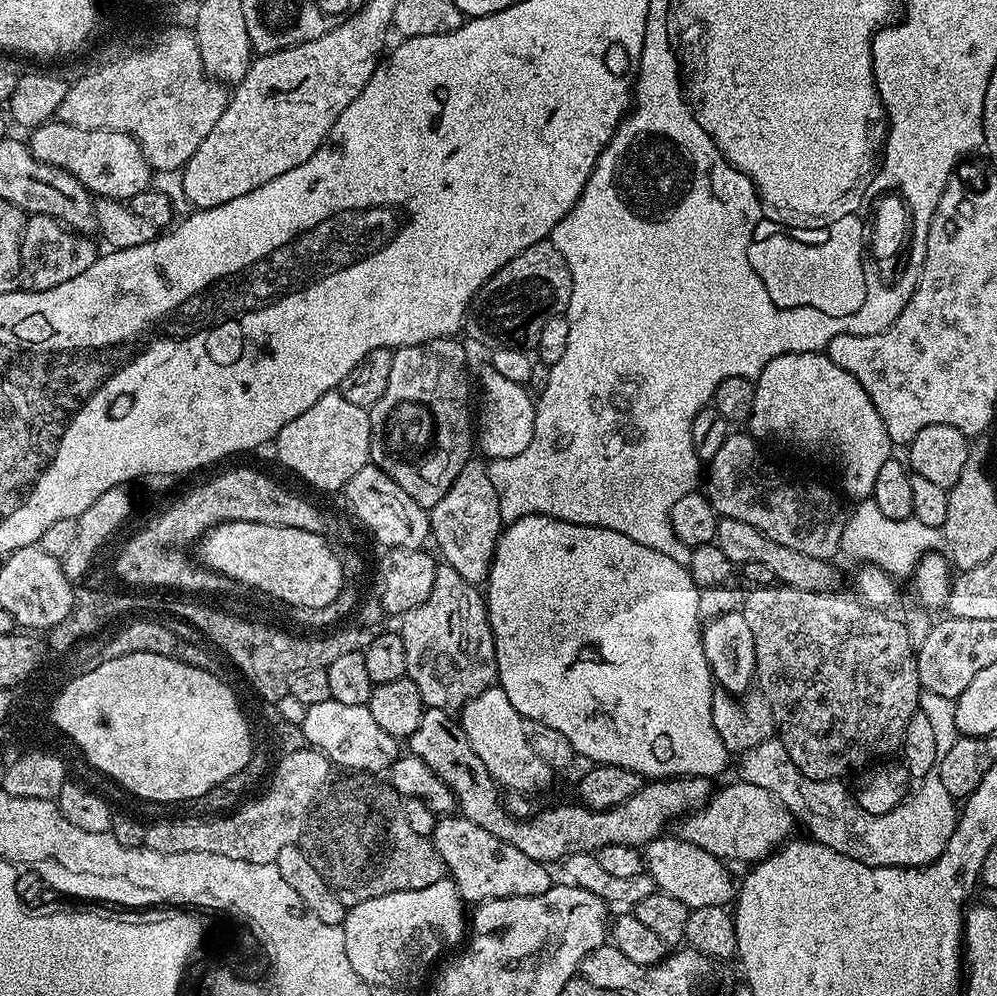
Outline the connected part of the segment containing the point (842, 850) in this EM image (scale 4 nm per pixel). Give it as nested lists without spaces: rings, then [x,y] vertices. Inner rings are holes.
[[[771,738],[754,746],[739,757],[739,779],[746,783],[753,783],[763,790],[768,790],[781,803],[781,806],[792,813],[797,821],[800,820],[808,827],[807,835],[817,840],[822,846],[830,846],[830,850],[838,850],[838,854],[846,854],[846,858],[854,858],[866,866],[890,866],[891,868],[921,868],[937,860],[946,850],[946,842],[950,842],[950,834],[954,834],[954,826],[958,815],[957,801],[942,786],[939,775],[925,776],[919,781],[920,788],[911,793],[904,803],[886,814],[870,814],[862,810],[855,795],[840,780],[811,780],[806,778],[790,762],[790,754],[786,754],[786,746],[782,746],[779,738]]]

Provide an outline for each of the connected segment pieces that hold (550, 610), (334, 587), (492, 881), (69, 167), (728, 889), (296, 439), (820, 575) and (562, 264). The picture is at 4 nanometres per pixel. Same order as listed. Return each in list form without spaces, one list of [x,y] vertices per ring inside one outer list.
[[[523,516],[517,520],[511,521],[501,531],[496,549],[494,550],[494,558],[492,565],[488,571],[488,579],[486,581],[486,607],[488,610],[488,621],[490,622],[490,630],[492,637],[496,643],[496,675],[498,677],[498,687],[506,694],[506,698],[510,698],[510,704],[514,706],[514,710],[518,710],[518,714],[524,720],[533,720],[534,722],[542,722],[542,726],[551,726],[552,729],[558,730],[558,734],[562,734],[570,742],[570,746],[574,746],[577,757],[592,760],[593,765],[605,764],[606,766],[622,766],[626,770],[634,770],[638,775],[648,780],[663,780],[665,778],[679,778],[682,776],[707,776],[716,778],[716,775],[723,770],[728,764],[730,753],[726,746],[723,745],[721,729],[712,721],[712,696],[714,693],[714,681],[712,679],[712,671],[708,668],[708,663],[704,657],[704,642],[702,639],[702,619],[698,612],[699,594],[701,589],[696,587],[696,583],[692,581],[692,575],[688,572],[685,565],[674,562],[674,558],[666,558],[666,554],[658,554],[658,550],[650,550],[650,546],[638,546],[638,542],[634,542],[634,538],[626,538],[626,534],[618,534],[614,530],[606,530],[605,528],[595,528],[594,526],[586,526],[585,524],[571,524],[570,522],[562,522],[555,520],[549,516]]]
[[[226,522],[219,524],[217,528],[211,528],[205,536],[199,541],[198,549],[200,548],[200,556],[203,567],[211,569],[213,572],[220,573],[223,576],[236,581],[238,585],[243,586],[248,590],[255,590],[256,592],[265,592],[268,597],[282,601],[286,605],[298,607],[324,607],[329,606],[338,598],[340,592],[345,591],[346,575],[339,559],[335,556],[334,550],[328,544],[327,540],[319,534],[319,532],[311,532],[310,530],[294,530],[290,526],[274,526],[273,524],[263,524],[262,522]]]
[[[459,814],[441,815],[435,821],[430,839],[442,858],[447,875],[456,883],[460,897],[466,902],[545,894],[554,884],[554,878],[548,873],[549,865],[526,858],[518,846],[494,838],[494,834],[482,830],[482,826],[474,826],[474,822]]]
[[[53,118],[47,124],[31,129],[27,133],[26,143],[38,162],[66,170],[78,178],[78,182],[82,182],[82,186],[96,198],[130,202],[134,194],[149,191],[151,184],[148,183],[154,177],[154,170],[144,157],[140,144],[124,132],[111,132],[101,128],[86,130]]]
[[[665,834],[644,846],[645,871],[655,880],[657,889],[670,894],[688,909],[702,906],[729,905],[736,896],[736,880],[732,878],[725,861],[692,845],[679,837]]]
[[[338,390],[327,392],[306,414],[298,414],[294,422],[286,422],[282,430],[274,441],[276,447],[276,456],[292,472],[297,472],[306,483],[312,488],[317,488],[320,492],[339,493],[362,466],[370,463],[368,455],[370,454],[370,418],[369,409],[362,406],[354,406],[354,402],[346,402]]]
[[[720,518],[716,521],[716,538],[714,541],[730,558],[734,566],[742,566],[746,562],[762,562],[770,566],[770,571],[776,575],[777,581],[789,584],[791,588],[798,590],[810,590],[811,592],[834,592],[841,587],[840,572],[831,560],[822,558],[810,558],[810,554],[798,554],[798,550],[790,550],[790,546],[781,546],[779,542],[773,542],[766,538],[762,530],[754,530],[754,526],[746,526],[746,522],[738,522],[738,518]]]
[[[551,242],[530,246],[506,262],[502,270],[495,272],[480,287],[464,316],[463,335],[468,335],[476,344],[485,344],[488,350],[535,349],[538,334],[542,334],[542,326],[546,326],[550,318],[567,313],[571,289],[572,279],[566,258],[558,254],[556,247]]]

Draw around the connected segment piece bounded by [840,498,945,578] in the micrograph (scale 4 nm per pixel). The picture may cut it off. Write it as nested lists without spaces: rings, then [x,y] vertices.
[[[870,498],[859,501],[855,507],[845,519],[840,550],[845,557],[848,555],[852,560],[861,560],[861,565],[881,568],[893,578],[911,577],[921,558],[930,552],[940,552],[945,547],[944,535],[939,528],[926,526],[914,519],[886,518],[886,514],[882,514]]]

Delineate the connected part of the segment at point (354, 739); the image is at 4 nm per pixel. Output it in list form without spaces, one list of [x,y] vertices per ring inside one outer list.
[[[314,702],[314,706],[304,708],[304,721],[300,723],[305,741],[315,751],[325,754],[333,765],[353,768],[356,774],[387,773],[396,760],[402,756],[401,745],[370,715],[367,704],[345,706],[343,702]]]

